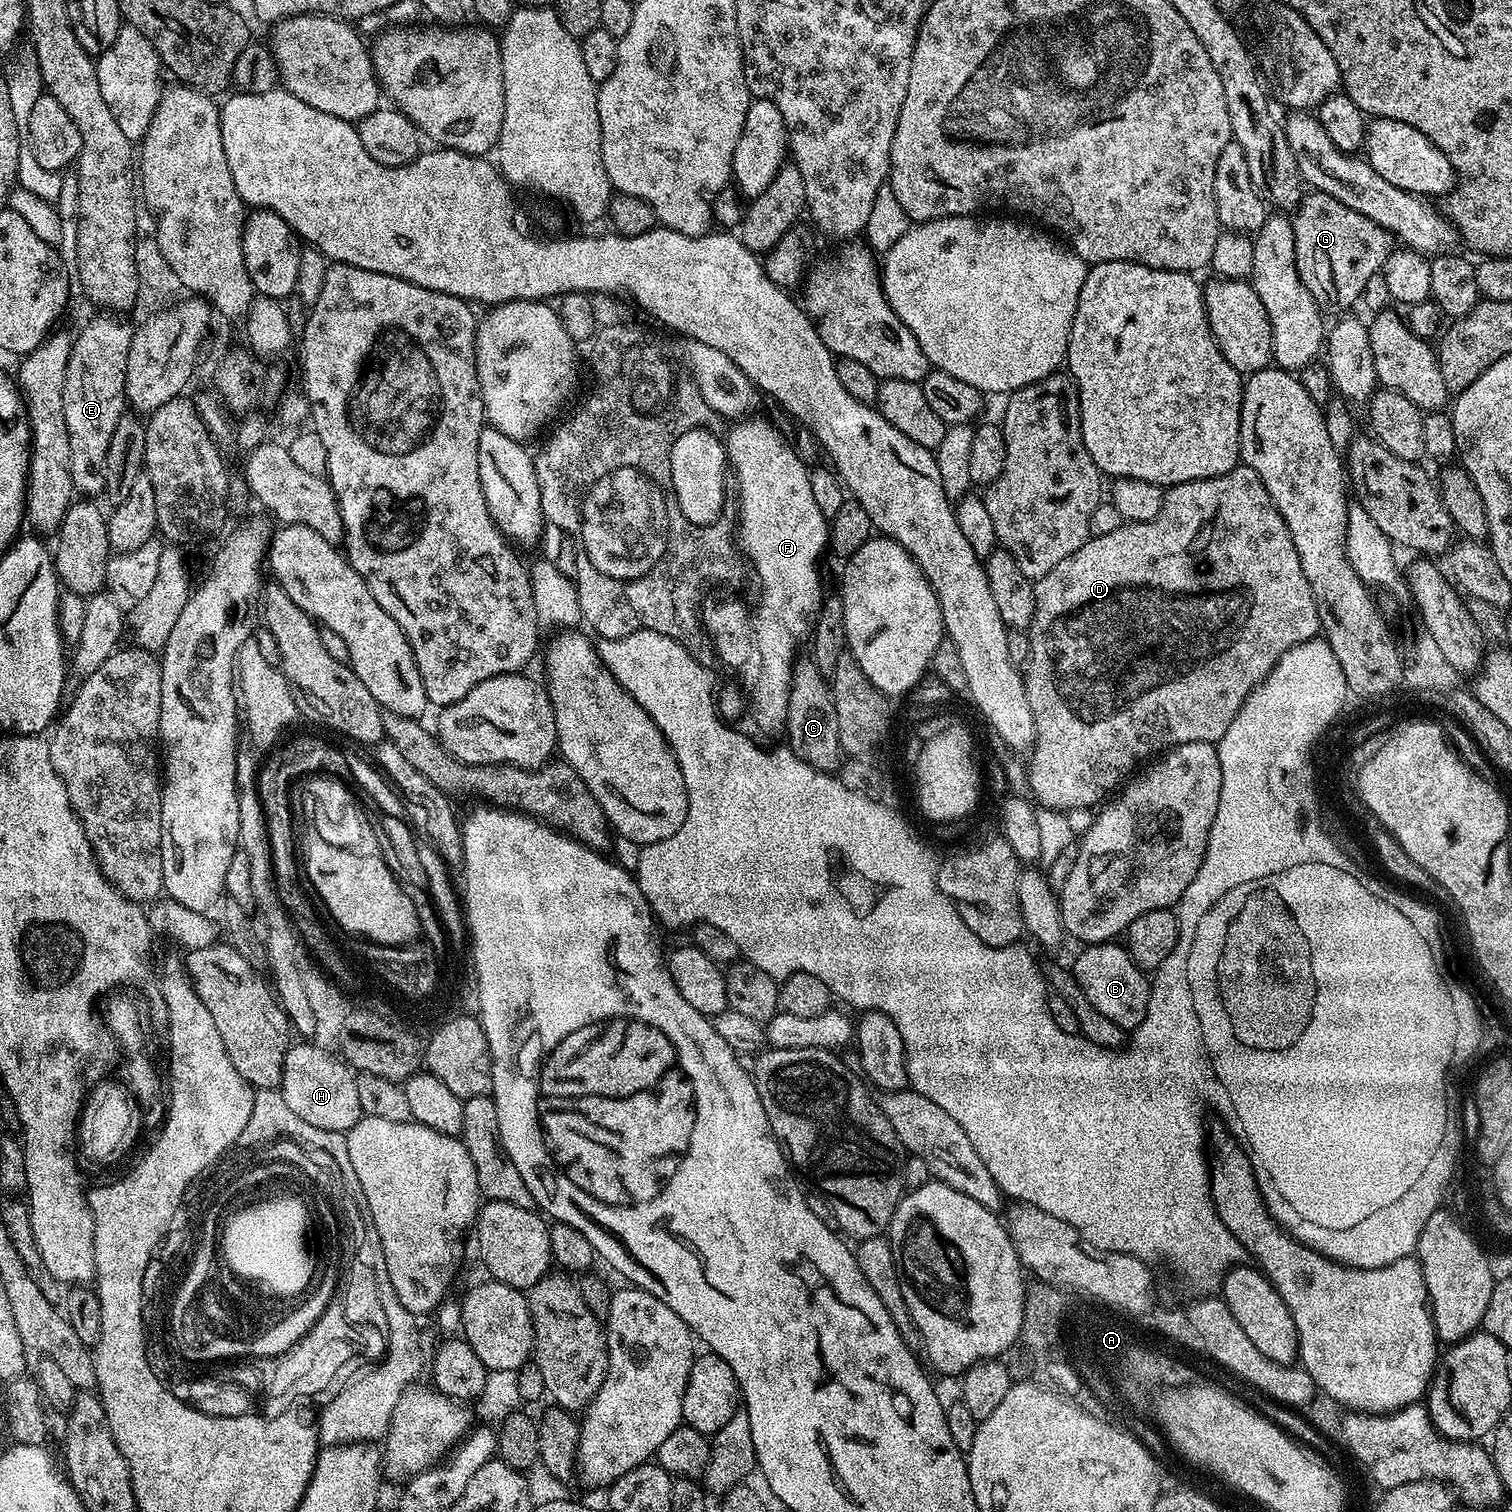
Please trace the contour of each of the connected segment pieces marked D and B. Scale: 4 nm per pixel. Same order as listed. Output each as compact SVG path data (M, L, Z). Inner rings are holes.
M1243 462L1237 464L1235 468L1232 468L1224 476L1215 476L1214 478L1206 478L1205 480L1171 485L1164 493L1164 508L1156 519L1150 522L1138 522L1137 524L1124 522L1121 523L1118 530L1114 530L1114 534L1102 534L1101 536L1091 537L1078 550L1074 550L1074 554L1070 554L1070 558L1062 558L1062 562L1058 562L1058 566L1054 566L1054 570L1050 570L1050 574L1046 574L1042 579L1035 581L1034 587L1036 590L1036 609L1034 610L1032 626L1026 632L1029 638L1029 656L1026 661L1028 669L1025 667L1022 675L1024 677L1026 698L1030 702L1030 710L1034 718L1034 726L1036 727L1036 739L1030 748L1032 761L1030 758L1026 764L1029 778L1029 793L1031 799L1041 809L1069 810L1068 808L1088 808L1095 800L1101 799L1100 801L1103 801L1105 799L1103 796L1112 787L1115 789L1133 771L1131 768L1139 760L1145 759L1144 761L1147 761L1153 754L1163 753L1167 749L1175 748L1176 745L1185 744L1186 742L1216 744L1226 734L1230 722L1234 722L1238 710L1244 705L1248 695L1271 674L1272 667L1280 661L1282 654L1286 654L1294 646L1298 646L1302 642L1317 639L1318 633L1321 631L1320 615L1316 609L1316 599L1310 590L1310 582L1302 570L1302 562L1298 558L1298 550L1294 550L1294 542L1290 538L1290 530L1286 526L1286 522L1282 518L1280 511L1272 505L1272 499L1266 490L1266 486L1262 486L1262 478L1258 478L1258 474L1254 474L1252 467Z
M1120 942L1090 944L1079 950L1081 952L1077 954L1076 961L1070 964L1070 969L1090 1005L1118 1027L1135 1030L1142 1018L1146 1018L1148 1009L1150 980L1144 977L1147 976L1145 969L1137 966L1127 947Z

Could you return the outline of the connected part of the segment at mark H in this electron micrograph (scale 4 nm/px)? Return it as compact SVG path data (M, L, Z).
M309 1042L299 1043L289 1047L284 1059L278 1090L284 1095L286 1106L290 1106L298 1118L310 1122L310 1126L318 1126L318 1130L348 1133L362 1115L358 1106L357 1073L331 1051Z

